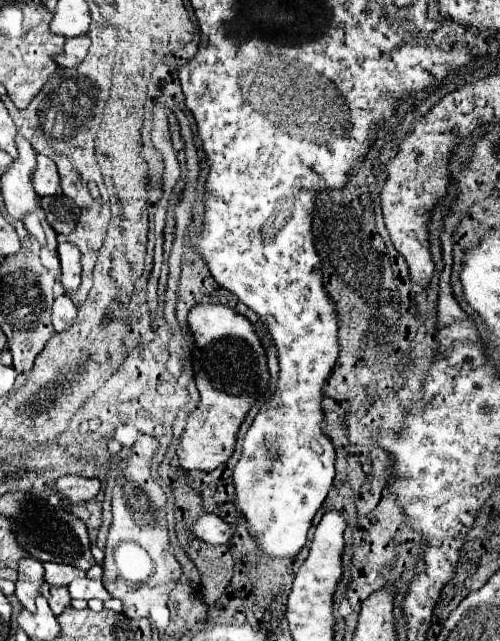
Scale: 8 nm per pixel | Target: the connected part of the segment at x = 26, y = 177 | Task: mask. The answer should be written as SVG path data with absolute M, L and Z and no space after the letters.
M17 136L19 160L15 160L7 172L1 176L1 194L5 200L7 212L23 222L23 218L39 208L39 196L33 190L33 174L35 174L35 156L37 152L23 136Z

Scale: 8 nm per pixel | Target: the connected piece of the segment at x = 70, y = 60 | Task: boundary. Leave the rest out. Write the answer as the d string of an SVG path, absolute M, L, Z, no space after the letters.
M87 34L77 36L77 38L69 38L65 42L65 54L57 56L57 64L63 68L73 68L79 66L83 62L83 58L87 56L87 50L91 46L91 40Z

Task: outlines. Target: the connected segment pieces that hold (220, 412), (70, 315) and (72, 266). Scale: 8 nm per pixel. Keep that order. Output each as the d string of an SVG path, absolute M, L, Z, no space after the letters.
M199 304L189 312L195 338L193 370L201 402L187 418L177 456L183 470L215 470L235 452L235 436L249 408L267 392L267 354L257 338L255 326L223 304Z
M69 294L57 296L55 302L53 302L53 326L55 326L55 332L67 330L73 324L75 316L77 316L77 306L69 298Z
M59 242L57 252L59 252L59 258L61 258L63 288L67 292L73 292L73 290L79 288L79 282L81 282L81 252L71 242Z

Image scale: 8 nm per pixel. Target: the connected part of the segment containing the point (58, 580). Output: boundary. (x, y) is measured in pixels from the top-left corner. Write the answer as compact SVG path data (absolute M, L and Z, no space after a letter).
M43 564L45 566L45 580L51 582L53 586L69 586L75 578L83 578L85 572L71 568L71 566L63 566L63 564Z

